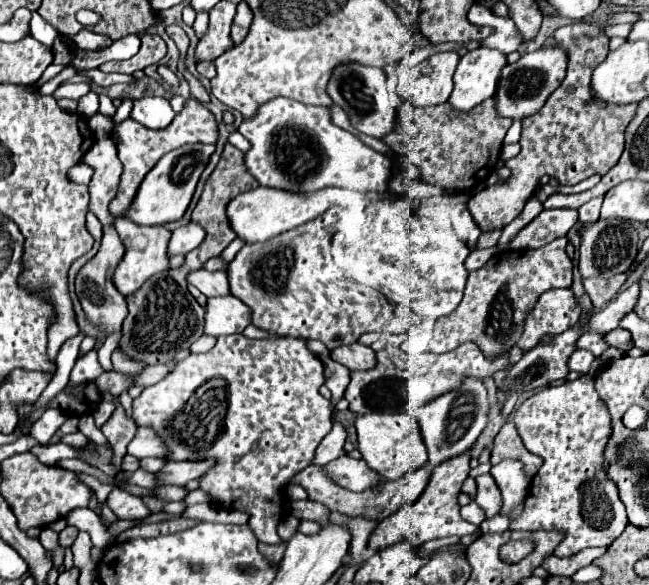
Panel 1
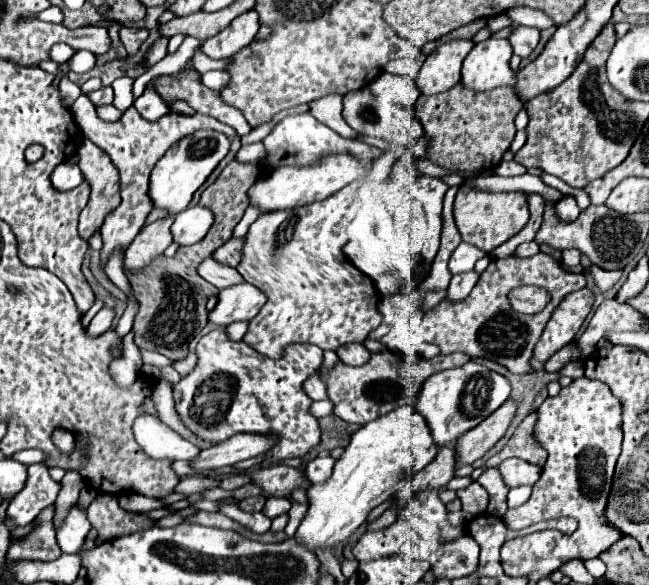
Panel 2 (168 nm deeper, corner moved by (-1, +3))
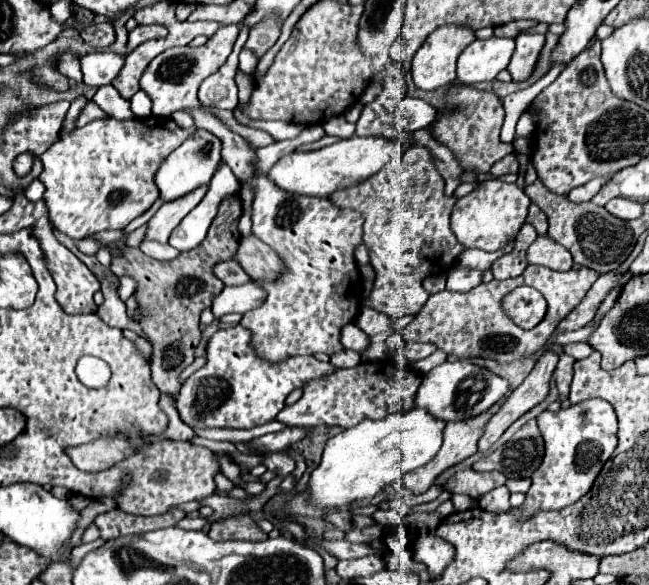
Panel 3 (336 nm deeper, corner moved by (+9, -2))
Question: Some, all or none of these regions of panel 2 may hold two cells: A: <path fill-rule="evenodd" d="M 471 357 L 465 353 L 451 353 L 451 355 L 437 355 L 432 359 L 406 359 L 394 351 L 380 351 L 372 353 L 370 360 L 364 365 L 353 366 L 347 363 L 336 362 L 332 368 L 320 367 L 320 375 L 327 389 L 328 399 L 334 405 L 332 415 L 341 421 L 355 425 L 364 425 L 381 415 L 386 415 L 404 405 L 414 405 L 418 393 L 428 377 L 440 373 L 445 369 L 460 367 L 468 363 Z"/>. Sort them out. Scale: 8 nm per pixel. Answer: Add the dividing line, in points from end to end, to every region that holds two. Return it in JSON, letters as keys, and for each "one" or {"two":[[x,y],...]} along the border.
{"A":"one"}

